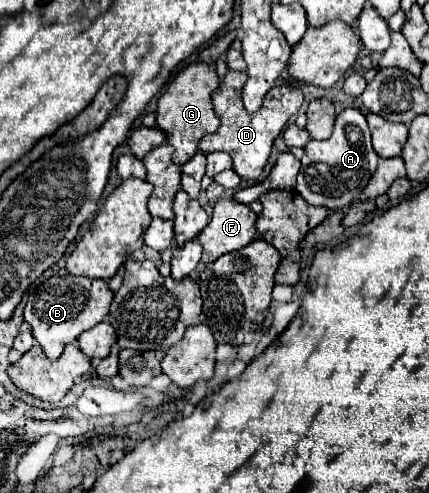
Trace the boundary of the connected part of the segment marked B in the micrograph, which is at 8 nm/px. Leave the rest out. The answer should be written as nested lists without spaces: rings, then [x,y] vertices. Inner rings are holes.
[[[53,276],[47,282],[29,290],[25,306],[25,322],[31,324],[35,340],[41,344],[49,360],[57,360],[67,344],[79,338],[81,332],[97,326],[109,314],[113,292],[105,280],[89,280],[81,276]]]

